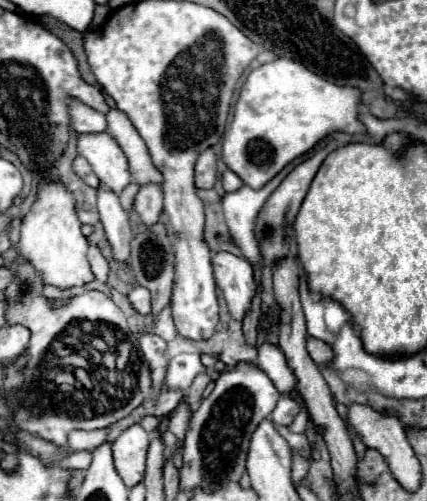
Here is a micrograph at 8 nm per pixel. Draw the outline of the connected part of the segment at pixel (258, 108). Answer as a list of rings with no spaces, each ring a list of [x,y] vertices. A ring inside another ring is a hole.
[[[276,57],[252,69],[242,85],[234,119],[222,137],[222,159],[246,185],[260,189],[290,161],[312,151],[326,135],[334,131],[364,135],[366,127],[360,121],[360,113],[362,103],[356,87],[328,83],[302,63]]]

